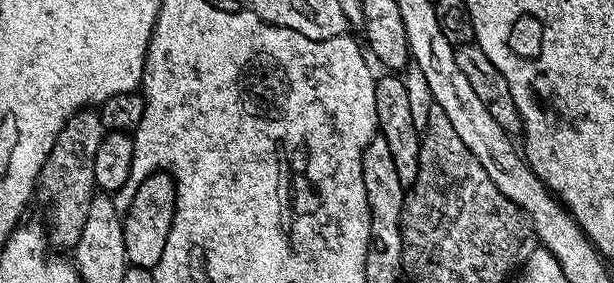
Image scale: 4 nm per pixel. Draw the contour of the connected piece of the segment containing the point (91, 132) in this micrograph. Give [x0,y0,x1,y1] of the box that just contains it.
[39,111,106,251]

